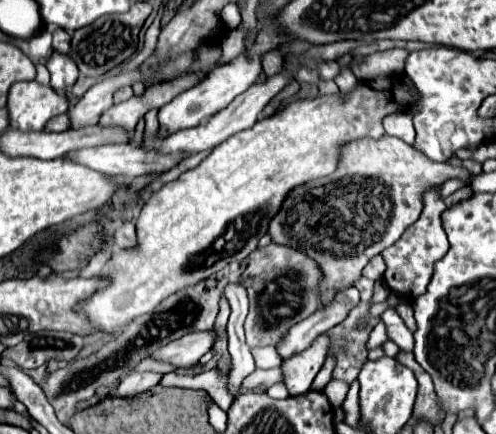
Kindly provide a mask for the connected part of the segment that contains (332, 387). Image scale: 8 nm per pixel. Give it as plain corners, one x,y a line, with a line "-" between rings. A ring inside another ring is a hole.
331,379
325,387
325,393
327,393
333,407
339,407
345,401
347,391
349,391
349,385
345,381
337,381
337,379

